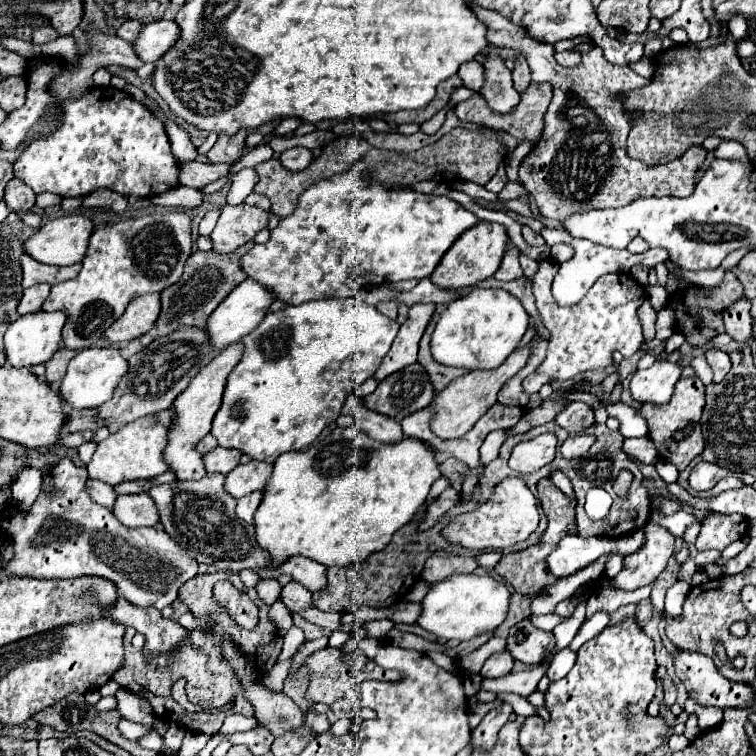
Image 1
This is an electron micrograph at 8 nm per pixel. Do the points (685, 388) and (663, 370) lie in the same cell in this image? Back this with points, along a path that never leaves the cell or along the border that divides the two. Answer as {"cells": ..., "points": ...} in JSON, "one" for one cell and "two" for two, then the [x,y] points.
{"cells":"two","points":[[643,404],[649,402],[655,403],[656,405],[668,404],[670,402],[670,399],[672,398],[672,395],[674,394],[676,383],[681,378]]}

